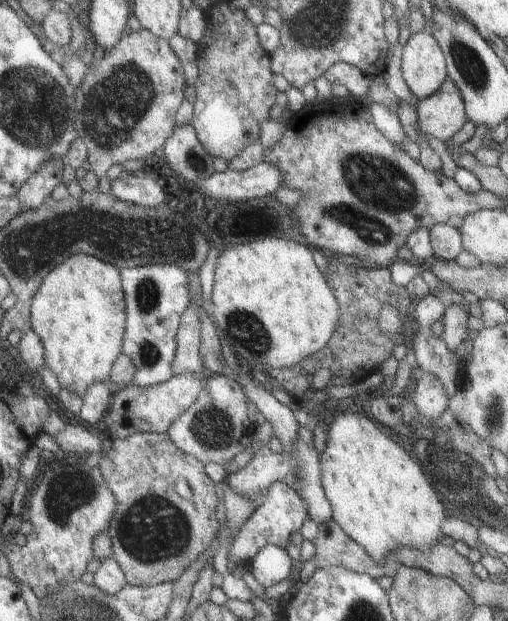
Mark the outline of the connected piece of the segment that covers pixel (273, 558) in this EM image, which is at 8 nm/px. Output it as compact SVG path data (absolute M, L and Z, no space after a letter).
M266 545L251 562L250 571L265 589L274 588L292 575L294 559L285 548Z

